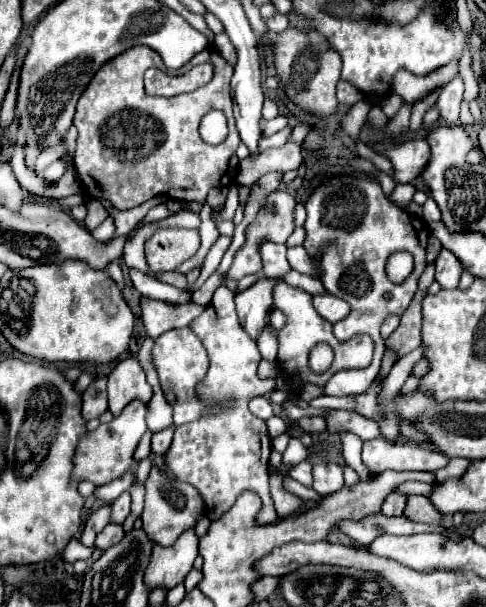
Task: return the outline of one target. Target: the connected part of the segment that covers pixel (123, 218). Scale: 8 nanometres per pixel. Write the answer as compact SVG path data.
M153 197L153 199L149 199L147 203L137 205L137 207L125 211L116 210L115 207L105 200L101 200L101 203L107 210L109 216L113 217L113 223L115 223L113 239L115 239L115 237L125 237L125 235L129 235L129 233L133 231L133 227L147 215L147 211L149 211L153 205L165 203L165 197Z

